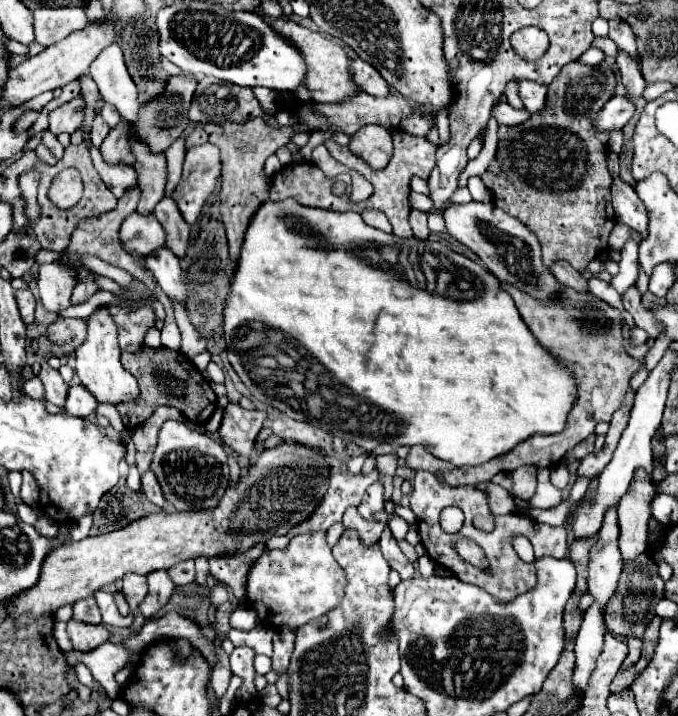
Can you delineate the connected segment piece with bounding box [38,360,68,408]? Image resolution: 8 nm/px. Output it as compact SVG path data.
M46 360L40 362L42 364L42 370L38 374L38 378L42 380L44 384L44 390L46 390L46 400L64 408L64 402L66 402L66 394L68 394L68 384L62 380L60 372L50 368Z

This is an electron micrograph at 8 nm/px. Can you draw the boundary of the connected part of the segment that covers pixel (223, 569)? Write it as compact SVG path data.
M256 544L252 548L254 556L248 556L248 554L242 554L242 556L236 556L234 560L228 560L224 556L216 556L214 560L210 560L210 576L222 584L222 586L228 586L232 590L232 594L236 596L238 602L242 602L246 598L246 572L250 570L250 562L258 556L262 556L264 552L264 546Z

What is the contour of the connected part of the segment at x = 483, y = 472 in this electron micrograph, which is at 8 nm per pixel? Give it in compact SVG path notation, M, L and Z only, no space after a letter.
M502 284L502 288L514 298L516 308L522 316L522 320L528 324L532 334L546 346L546 350L556 356L562 364L566 364L576 374L578 384L578 400L574 408L570 410L566 428L560 434L552 436L532 436L530 440L524 440L514 448L514 452L508 452L506 456L500 456L498 460L490 460L484 466L476 468L454 468L446 464L444 460L438 460L426 452L426 448L410 448L410 454L406 456L406 466L414 472L426 470L430 474L440 474L444 478L446 486L476 486L490 482L498 472L514 472L520 466L536 466L536 468L550 468L558 464L568 450L572 450L576 444L586 440L598 422L610 422L612 414L620 408L628 380L632 374L640 368L640 362L626 354L624 340L622 340L622 314L608 306L604 300L596 298L594 294L580 294L572 288L564 288L562 298L554 306L542 306L534 298L526 296L524 292L518 292L518 288L510 288L510 284Z

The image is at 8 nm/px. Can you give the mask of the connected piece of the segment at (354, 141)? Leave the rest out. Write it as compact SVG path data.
M368 124L362 126L356 134L352 134L350 152L364 160L372 170L382 170L392 158L392 136L386 128Z

